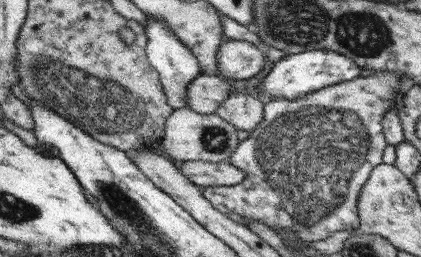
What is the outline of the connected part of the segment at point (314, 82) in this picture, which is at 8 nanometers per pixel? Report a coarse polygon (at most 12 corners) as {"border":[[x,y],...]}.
{"border":[[328,49],[284,55],[257,90],[295,99],[355,79]]}

